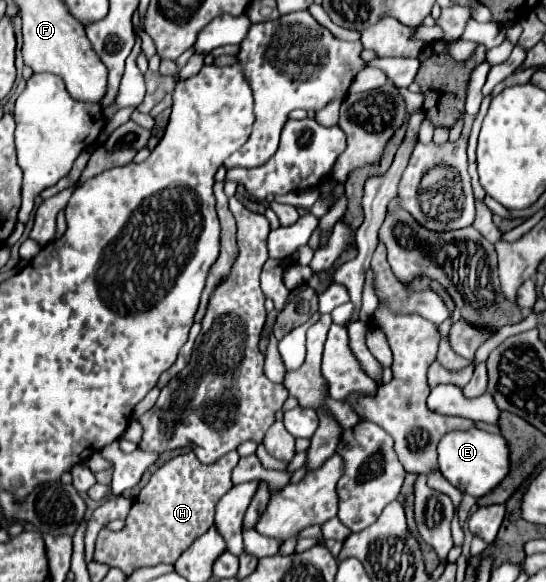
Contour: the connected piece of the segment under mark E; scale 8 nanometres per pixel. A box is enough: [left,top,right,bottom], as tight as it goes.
[438,429,508,497]

